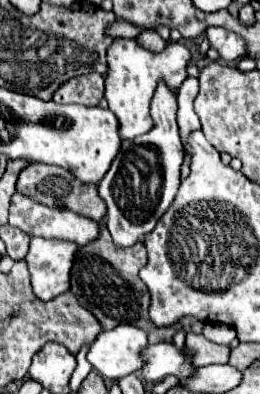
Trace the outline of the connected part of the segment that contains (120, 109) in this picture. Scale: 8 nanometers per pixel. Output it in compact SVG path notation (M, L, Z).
M117 38L111 48L107 50L107 60L109 60L109 74L105 78L105 98L109 102L109 110L119 118L119 136L121 138L135 138L151 130L153 122L149 116L149 102L153 98L157 80L163 76L171 88L179 88L181 82L187 78L187 62L191 54L189 50L179 44L167 44L163 52L155 54L149 52L147 48L139 46L135 40L127 38Z

